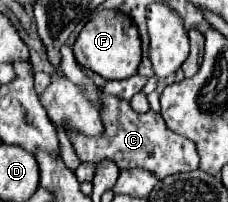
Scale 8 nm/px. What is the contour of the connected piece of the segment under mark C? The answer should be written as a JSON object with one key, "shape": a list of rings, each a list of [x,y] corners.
{"shape":[[[100,91],[100,119],[104,125],[104,133],[96,135],[96,137],[86,137],[84,133],[68,127],[68,139],[72,141],[72,147],[76,151],[76,157],[84,163],[100,163],[102,159],[110,159],[114,161],[120,169],[132,169],[132,167],[142,167],[146,171],[152,171],[158,179],[164,179],[172,173],[180,173],[180,171],[194,171],[198,167],[198,149],[196,143],[190,141],[184,135],[172,133],[162,115],[154,113],[154,111],[146,111],[146,113],[136,113],[130,107],[130,101],[114,97]]]}

